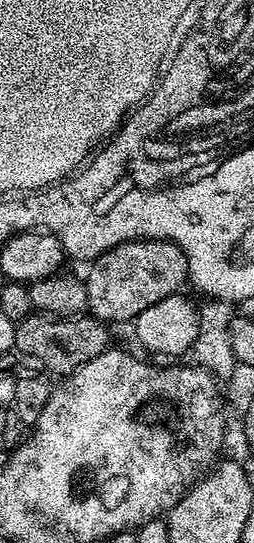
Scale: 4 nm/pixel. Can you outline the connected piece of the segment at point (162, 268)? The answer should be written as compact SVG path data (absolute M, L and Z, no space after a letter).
M132 239L117 247L110 247L102 255L98 255L90 267L95 274L87 283L90 310L104 311L115 319L128 318L127 320L165 296L174 294L178 288L177 283L183 283L187 274L187 263L183 255L162 239Z

